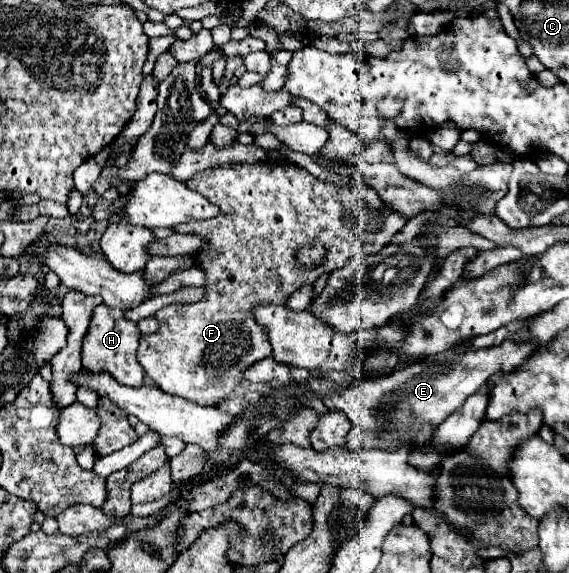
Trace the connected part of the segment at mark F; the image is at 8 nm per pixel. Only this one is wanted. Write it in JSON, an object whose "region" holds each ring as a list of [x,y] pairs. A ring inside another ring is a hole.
{"region":[[[262,161],[260,165],[236,165],[230,169],[214,167],[200,171],[186,181],[192,191],[202,193],[208,201],[220,207],[220,215],[208,221],[188,221],[176,225],[180,233],[198,233],[206,239],[206,245],[198,251],[194,265],[206,271],[206,297],[192,305],[168,305],[162,307],[154,317],[160,327],[152,335],[140,337],[138,363],[154,383],[166,393],[174,393],[192,403],[204,407],[216,407],[244,381],[244,371],[252,363],[268,357],[272,347],[260,325],[256,325],[250,309],[256,303],[284,305],[286,297],[304,283],[314,283],[322,273],[330,273],[346,263],[350,255],[378,253],[390,243],[390,237],[406,223],[398,213],[388,213],[384,221],[376,213],[368,213],[368,185],[338,187],[324,183],[310,175],[298,165],[286,165],[282,161]],[[322,243],[326,249],[324,263],[308,267],[292,267],[292,257],[302,245]]]}

